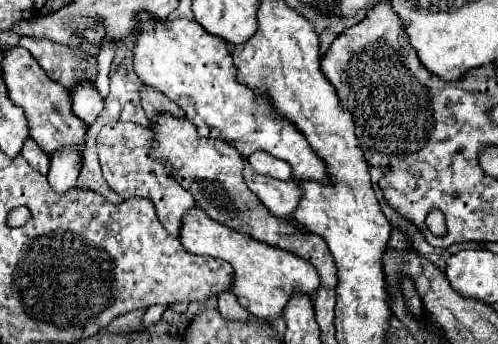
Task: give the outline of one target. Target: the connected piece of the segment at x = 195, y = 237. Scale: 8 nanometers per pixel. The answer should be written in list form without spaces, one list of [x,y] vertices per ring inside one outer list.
[[[197,205],[183,215],[179,241],[189,253],[225,259],[233,267],[233,285],[229,291],[237,297],[239,305],[245,307],[257,319],[271,321],[281,315],[287,299],[291,299],[297,289],[307,295],[313,295],[319,287],[317,269],[311,267],[309,261],[297,257],[295,253],[271,247],[235,229],[229,229],[227,225],[219,225]]]

